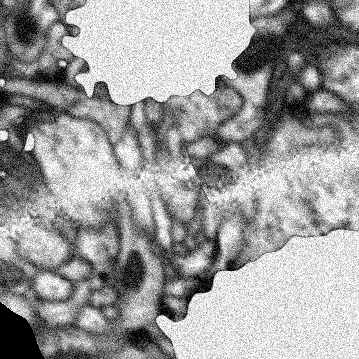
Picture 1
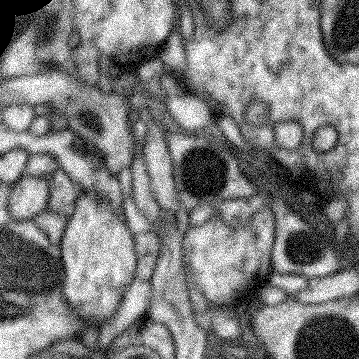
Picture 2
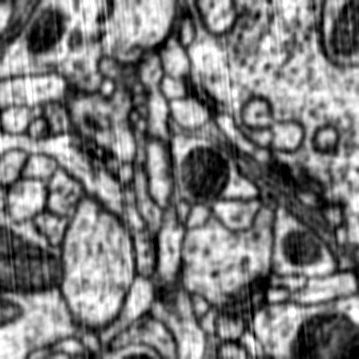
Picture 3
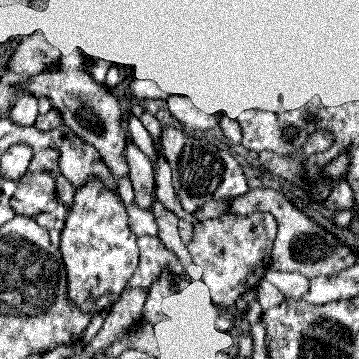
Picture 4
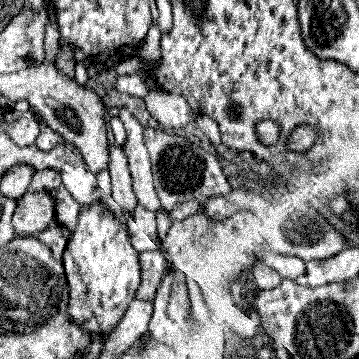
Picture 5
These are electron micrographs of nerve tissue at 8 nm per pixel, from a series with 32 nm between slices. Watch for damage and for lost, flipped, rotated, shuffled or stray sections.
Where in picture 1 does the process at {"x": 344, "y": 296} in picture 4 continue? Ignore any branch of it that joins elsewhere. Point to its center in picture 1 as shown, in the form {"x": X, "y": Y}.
{"x": 265, "y": 0}

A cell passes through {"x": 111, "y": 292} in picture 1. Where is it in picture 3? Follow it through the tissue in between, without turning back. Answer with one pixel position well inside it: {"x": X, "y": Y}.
{"x": 40, "y": 128}

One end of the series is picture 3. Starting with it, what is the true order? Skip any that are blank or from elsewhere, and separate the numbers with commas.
3, 2, 5, 4, 1

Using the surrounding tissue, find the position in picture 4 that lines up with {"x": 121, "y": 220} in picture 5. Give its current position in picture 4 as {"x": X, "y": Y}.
{"x": 118, "y": 203}

